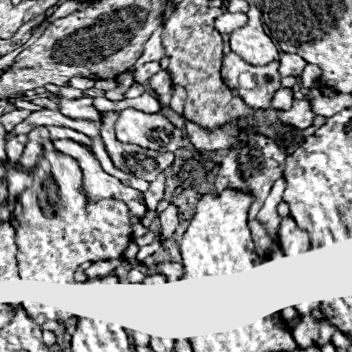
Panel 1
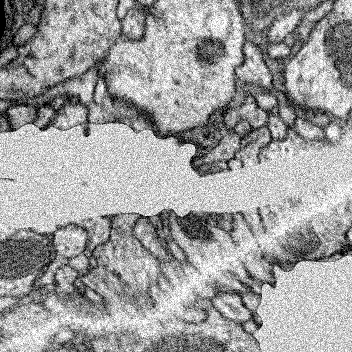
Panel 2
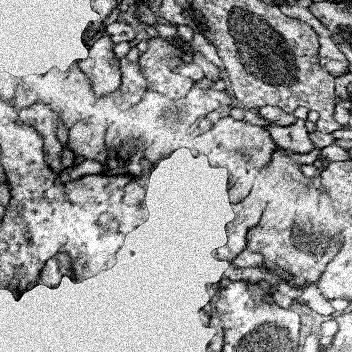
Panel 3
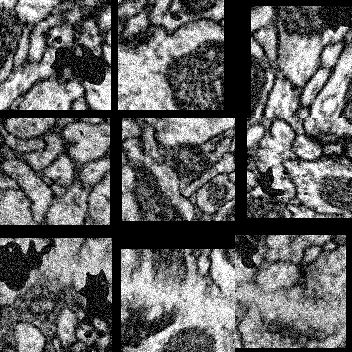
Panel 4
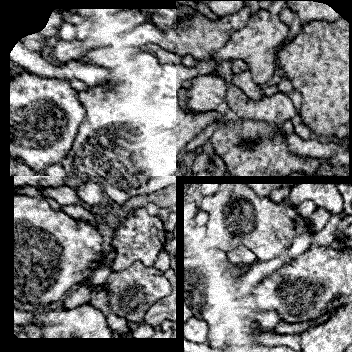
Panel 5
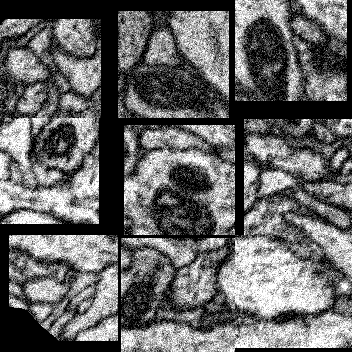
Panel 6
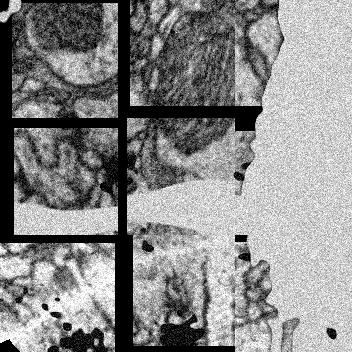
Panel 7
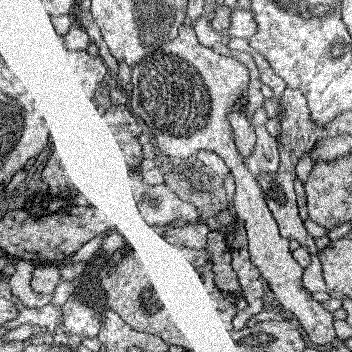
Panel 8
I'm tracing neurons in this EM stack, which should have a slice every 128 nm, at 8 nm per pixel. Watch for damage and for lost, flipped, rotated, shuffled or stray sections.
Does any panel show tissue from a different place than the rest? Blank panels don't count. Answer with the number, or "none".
6

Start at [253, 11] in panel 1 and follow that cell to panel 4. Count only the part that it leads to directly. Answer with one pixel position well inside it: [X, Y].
[65, 217]

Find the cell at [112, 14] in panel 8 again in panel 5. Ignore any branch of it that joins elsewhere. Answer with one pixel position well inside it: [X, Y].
[36, 121]

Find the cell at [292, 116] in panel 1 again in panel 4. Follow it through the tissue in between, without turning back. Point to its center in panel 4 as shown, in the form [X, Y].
[86, 143]

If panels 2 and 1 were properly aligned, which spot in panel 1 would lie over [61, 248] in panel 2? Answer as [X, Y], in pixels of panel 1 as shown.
[255, 34]

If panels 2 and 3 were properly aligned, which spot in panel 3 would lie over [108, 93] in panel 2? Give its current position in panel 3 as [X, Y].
[93, 184]

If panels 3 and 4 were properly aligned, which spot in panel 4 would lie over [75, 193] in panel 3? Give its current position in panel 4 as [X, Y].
[99, 91]

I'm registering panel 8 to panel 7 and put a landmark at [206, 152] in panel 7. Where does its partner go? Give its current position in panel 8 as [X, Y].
[214, 128]

